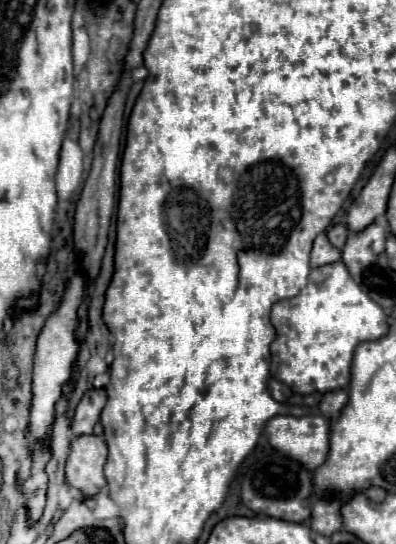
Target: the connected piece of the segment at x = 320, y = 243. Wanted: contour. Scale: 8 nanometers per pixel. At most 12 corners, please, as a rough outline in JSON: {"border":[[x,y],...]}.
{"border":[[326,234],[314,240],[310,266],[318,268],[342,260],[342,252],[330,246]]}

